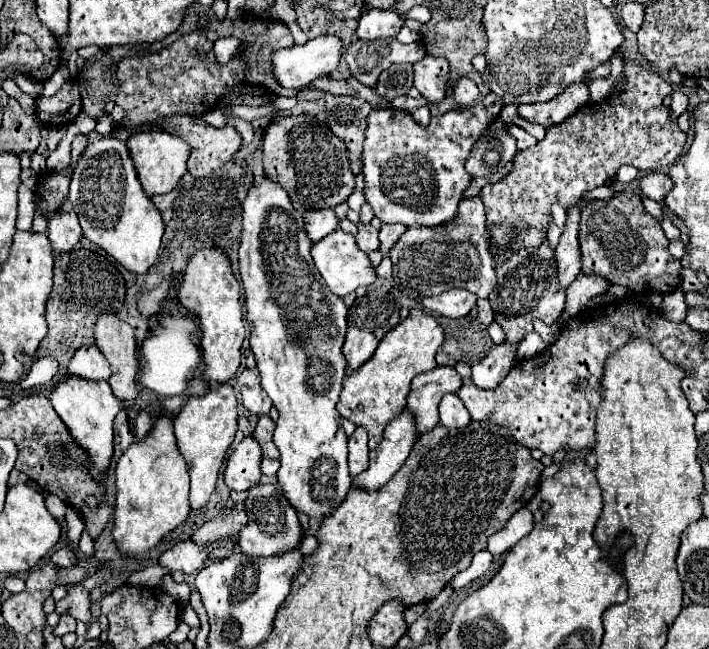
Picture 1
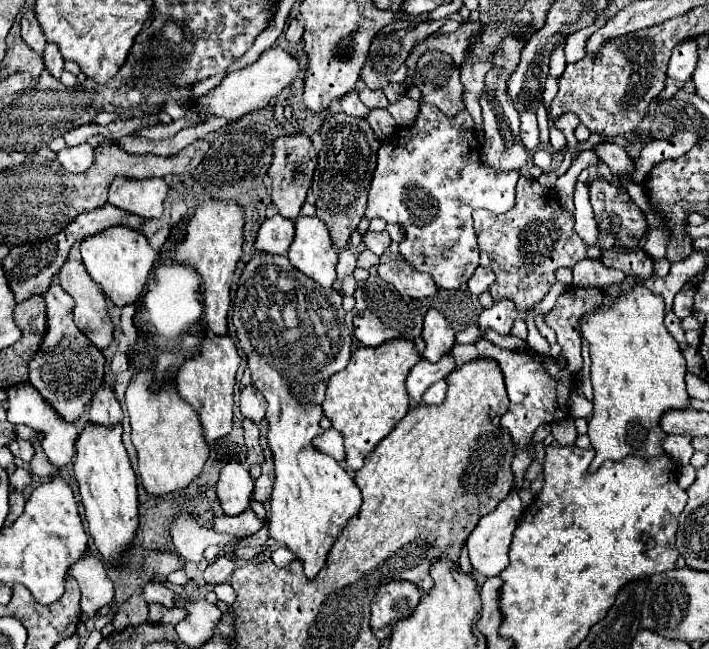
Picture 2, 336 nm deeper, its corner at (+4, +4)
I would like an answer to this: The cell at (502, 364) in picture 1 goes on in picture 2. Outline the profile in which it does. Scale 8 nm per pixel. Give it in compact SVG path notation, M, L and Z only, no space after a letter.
M498 299L494 301L492 307L480 311L478 323L482 331L486 327L492 327L500 335L508 335L516 317L520 317L520 311L516 311L516 305L510 299Z

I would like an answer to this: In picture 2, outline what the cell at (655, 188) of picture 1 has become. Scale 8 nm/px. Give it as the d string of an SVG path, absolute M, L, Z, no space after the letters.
M602 141L594 147L594 153L610 167L614 175L622 175L630 179L630 173L634 171L634 161L626 155L624 147L612 143L612 141Z

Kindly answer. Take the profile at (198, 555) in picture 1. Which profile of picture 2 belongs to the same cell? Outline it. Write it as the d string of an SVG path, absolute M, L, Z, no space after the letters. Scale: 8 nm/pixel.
M246 509L236 517L224 515L214 521L216 531L226 531L230 535L240 535L240 537L250 537L258 533L262 527L264 527L264 519L258 519L258 515L252 509Z

